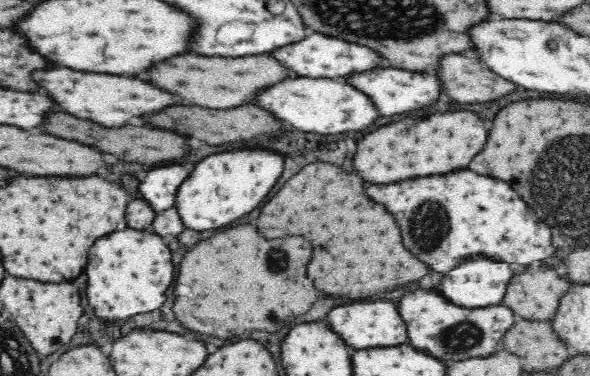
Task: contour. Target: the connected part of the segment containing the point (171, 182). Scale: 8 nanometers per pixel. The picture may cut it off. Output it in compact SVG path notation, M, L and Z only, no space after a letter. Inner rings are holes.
M182 166L154 168L138 184L138 194L154 212L164 212L172 208L176 188L186 176L188 172Z

